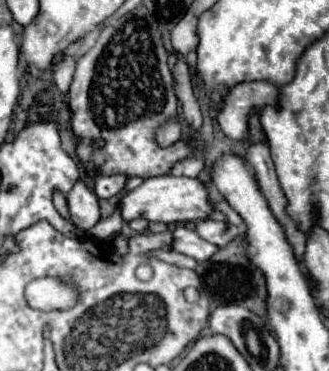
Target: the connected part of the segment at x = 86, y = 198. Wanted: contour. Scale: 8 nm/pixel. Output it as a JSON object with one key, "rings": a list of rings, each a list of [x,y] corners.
{"rings":[[[76,180],[72,190],[66,196],[68,210],[72,216],[72,222],[82,228],[90,230],[100,222],[100,208],[98,208],[98,198],[96,194],[84,184],[84,180]]]}

